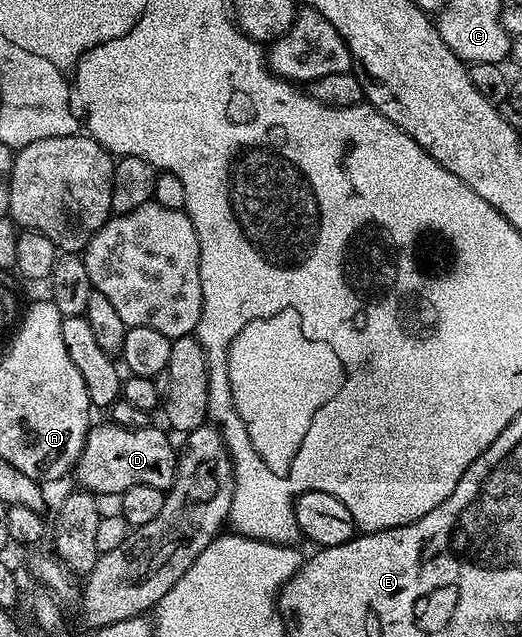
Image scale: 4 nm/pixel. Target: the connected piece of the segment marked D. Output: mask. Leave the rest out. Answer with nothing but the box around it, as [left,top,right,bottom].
[74,424,177,496]

